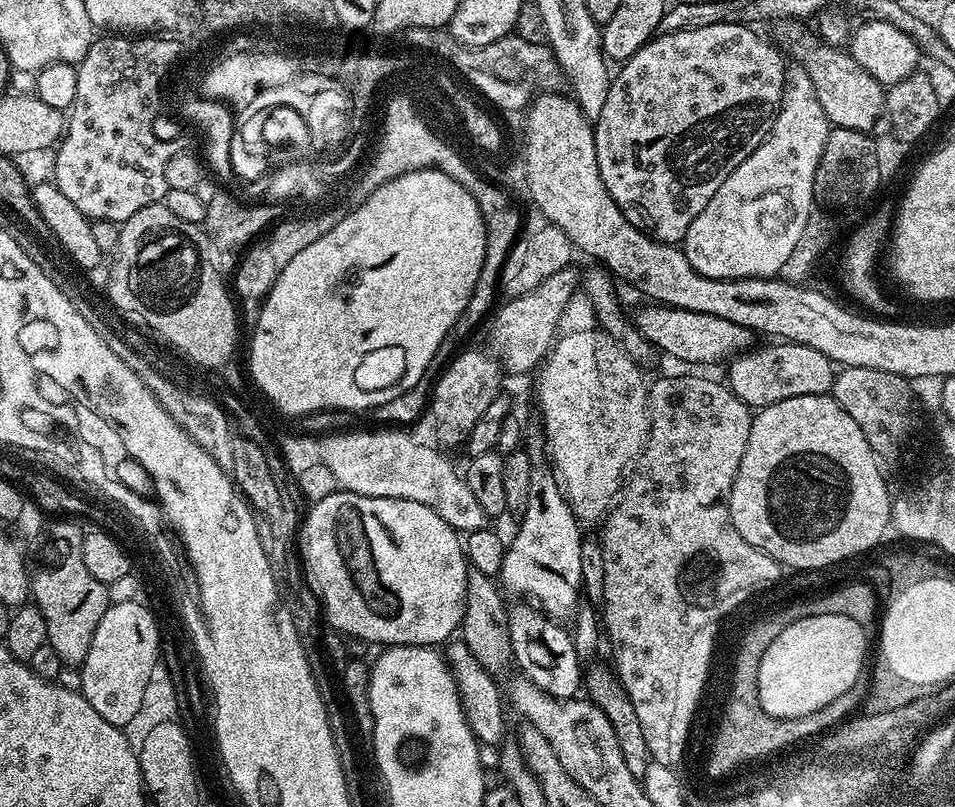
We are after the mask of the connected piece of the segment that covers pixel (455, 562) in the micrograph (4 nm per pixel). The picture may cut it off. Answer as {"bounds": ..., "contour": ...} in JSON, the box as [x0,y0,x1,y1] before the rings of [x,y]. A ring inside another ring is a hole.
{"bounds":[302,490,470,646],"contour":[[[337,490],[330,498],[317,500],[309,508],[312,509],[308,517],[302,520],[303,575],[307,587],[324,596],[332,622],[339,625],[345,637],[379,646],[440,646],[457,635],[466,610],[470,565],[464,554],[461,533],[430,510],[430,506]]]}

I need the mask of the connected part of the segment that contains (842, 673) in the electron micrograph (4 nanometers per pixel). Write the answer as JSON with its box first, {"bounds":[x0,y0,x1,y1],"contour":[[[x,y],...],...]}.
{"bounds":[758,614,868,719],"contour":[[[818,614],[803,616],[798,622],[786,626],[782,634],[766,646],[766,654],[758,671],[758,698],[762,710],[774,719],[801,719],[806,714],[814,714],[822,710],[830,702],[834,702],[840,694],[846,694],[850,686],[861,679],[860,671],[864,668],[864,655],[868,652],[868,636],[865,625],[854,618],[846,618],[842,614]]]}

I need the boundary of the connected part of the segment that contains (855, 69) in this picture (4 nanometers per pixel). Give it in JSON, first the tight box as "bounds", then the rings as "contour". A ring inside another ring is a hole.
{"bounds":[775,18,886,133],"contour":[[[796,18],[777,23],[775,43],[789,57],[794,56],[795,63],[810,78],[818,102],[822,102],[822,110],[826,110],[829,125],[871,133],[872,127],[886,116],[885,85],[880,84],[874,74],[862,70],[862,66],[858,66],[858,62],[843,47],[824,41],[814,32],[807,32],[800,24],[803,23]]]}

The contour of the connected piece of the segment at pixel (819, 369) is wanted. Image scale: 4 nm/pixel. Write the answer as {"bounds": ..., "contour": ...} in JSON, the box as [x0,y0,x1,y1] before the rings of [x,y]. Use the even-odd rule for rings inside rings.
{"bounds":[728,342,836,410],"contour":[[[770,342],[768,346],[753,347],[731,359],[728,377],[732,392],[744,404],[759,410],[786,398],[827,395],[835,380],[836,368],[821,351],[791,342]]]}

